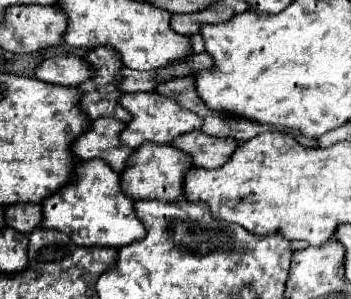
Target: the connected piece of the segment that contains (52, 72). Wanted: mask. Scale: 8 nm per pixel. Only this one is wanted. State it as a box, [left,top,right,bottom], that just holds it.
[35,57,91,87]

